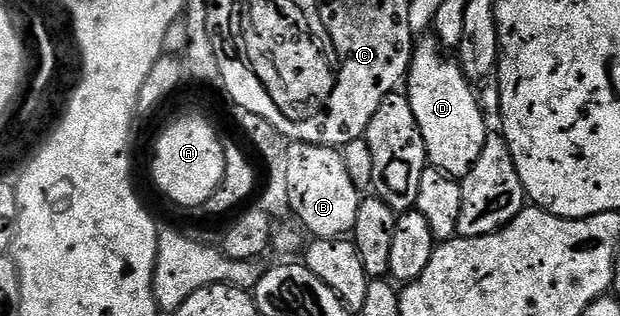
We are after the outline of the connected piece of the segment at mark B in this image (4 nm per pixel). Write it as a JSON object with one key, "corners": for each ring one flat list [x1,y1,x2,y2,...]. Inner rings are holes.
{"corners":[[303,141,287,144,285,149,288,163,288,203,292,217,295,217,310,232,311,238,332,239,333,237,346,237,353,234,356,227,356,211,360,211,363,194,356,187,356,183,352,183,352,179,348,176,348,170,344,168,344,159,341,152,333,145,317,145]]}

